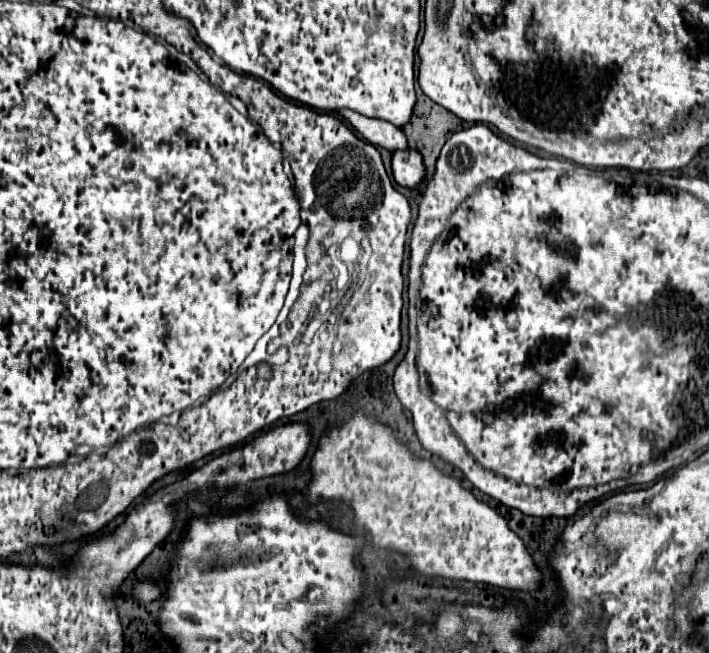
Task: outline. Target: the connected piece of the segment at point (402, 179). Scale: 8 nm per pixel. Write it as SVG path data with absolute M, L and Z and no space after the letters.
M416 150L394 152L392 154L392 174L400 186L416 188L426 176L426 166L422 162L422 154Z

